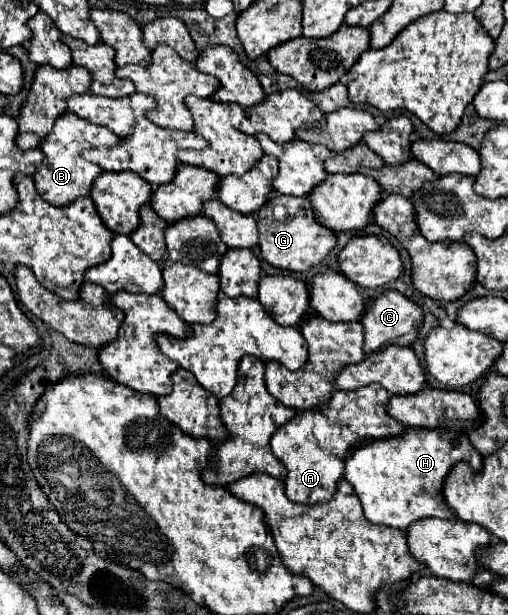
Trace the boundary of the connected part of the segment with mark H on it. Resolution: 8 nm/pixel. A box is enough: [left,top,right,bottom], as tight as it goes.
[343,428,483,530]

